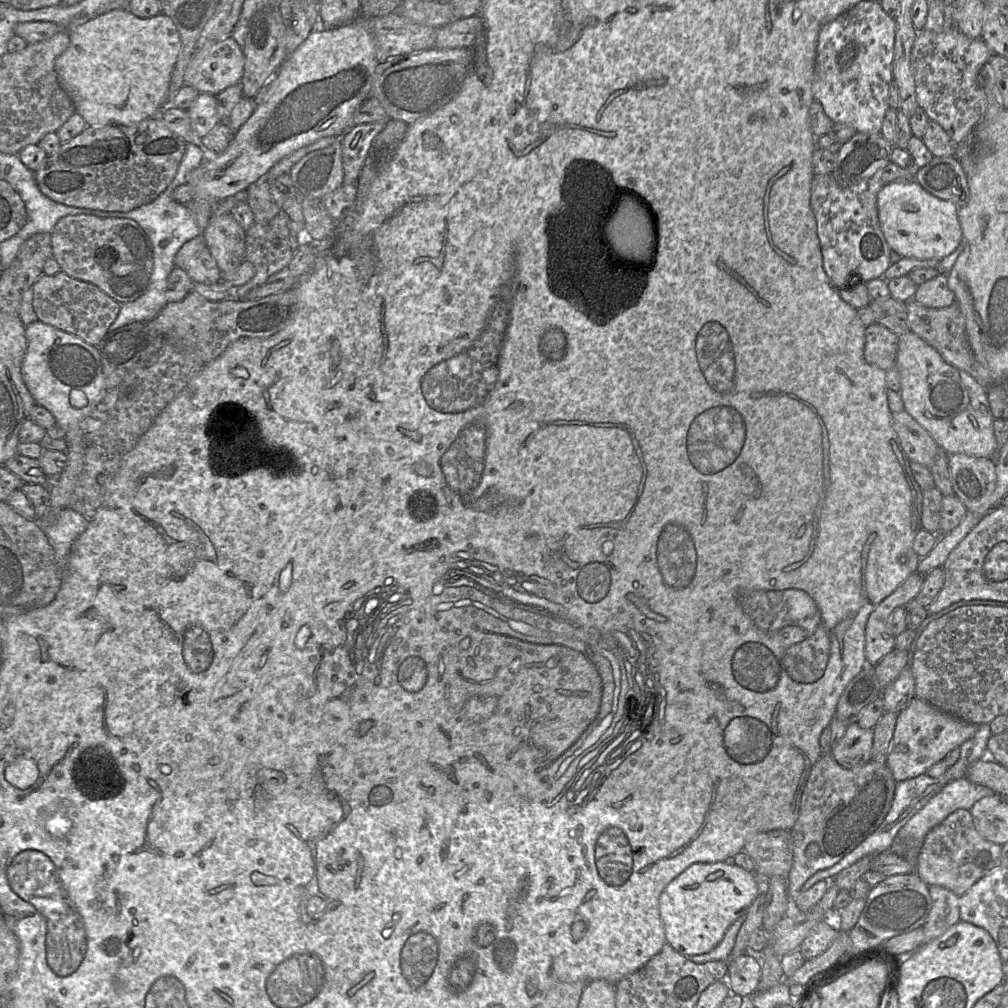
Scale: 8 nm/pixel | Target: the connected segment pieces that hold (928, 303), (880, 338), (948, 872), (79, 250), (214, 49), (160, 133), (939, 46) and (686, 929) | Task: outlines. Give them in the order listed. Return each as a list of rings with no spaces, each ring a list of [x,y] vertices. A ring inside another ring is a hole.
[[[939,273],[933,279],[918,285],[914,299],[928,308],[945,308],[956,302],[956,295],[948,286],[947,275]]]
[[[873,323],[865,329],[865,360],[882,370],[895,365],[898,336],[887,327]]]
[[[958,809],[926,835],[916,873],[927,885],[939,885],[958,897],[990,871],[1001,865],[1002,846],[986,840],[975,829],[969,810]]]
[[[85,214],[65,216],[51,232],[51,245],[61,272],[96,285],[120,304],[136,300],[148,287],[154,264],[153,248],[134,220]]]
[[[232,37],[208,42],[195,50],[184,75],[184,85],[194,87],[199,93],[217,95],[224,89],[241,82],[244,65],[243,49]]]
[[[154,116],[131,125],[106,125],[106,126],[86,126],[85,129],[72,138],[70,141],[61,143],[57,153],[46,156],[41,162],[38,170],[34,172],[35,181],[39,190],[54,202],[77,208],[98,209],[101,211],[129,212],[142,205],[148,204],[157,198],[171,183],[175,177],[181,159],[184,155],[186,142],[174,134],[162,121],[159,116]]]
[[[957,27],[942,33],[922,29],[917,32],[911,51],[916,98],[930,121],[937,122],[957,145],[987,112],[988,102],[977,76],[993,52],[981,39],[971,39]]]
[[[732,861],[696,863],[690,865],[673,879],[663,890],[659,900],[660,917],[665,928],[666,942],[683,956],[708,953],[723,939],[726,930],[748,909],[758,897],[759,891],[755,873],[746,871]]]

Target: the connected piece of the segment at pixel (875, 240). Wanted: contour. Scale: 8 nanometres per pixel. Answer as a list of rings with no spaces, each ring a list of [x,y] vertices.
[[[831,173],[813,177],[810,204],[816,219],[823,268],[838,289],[850,286],[851,282],[867,283],[884,278],[892,264],[891,248],[882,232],[877,207],[877,195],[885,185],[877,175],[846,188],[838,186]]]

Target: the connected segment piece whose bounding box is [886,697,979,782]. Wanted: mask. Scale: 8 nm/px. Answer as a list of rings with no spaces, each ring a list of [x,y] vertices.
[[[914,697],[897,715],[886,764],[896,782],[927,773],[935,763],[942,761],[953,749],[973,737],[979,725],[946,714],[926,701]]]

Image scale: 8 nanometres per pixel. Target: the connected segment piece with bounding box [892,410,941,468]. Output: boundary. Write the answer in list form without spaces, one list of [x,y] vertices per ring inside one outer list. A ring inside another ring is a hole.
[[[906,410],[892,413],[893,427],[908,459],[928,468],[941,448],[932,436]]]

